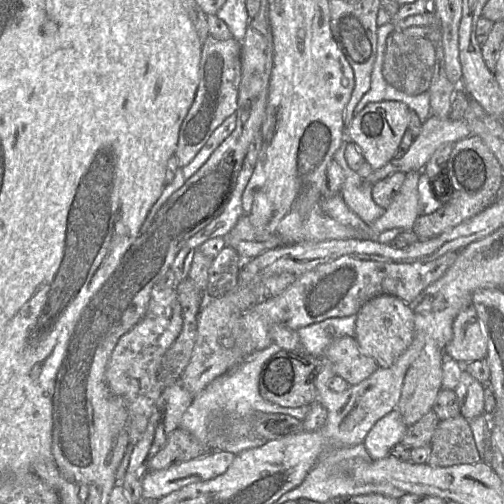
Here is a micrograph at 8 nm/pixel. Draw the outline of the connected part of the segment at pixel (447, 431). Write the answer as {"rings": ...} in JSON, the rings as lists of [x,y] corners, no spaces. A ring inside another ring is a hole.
{"rings":[[[461,415],[440,421],[430,446],[431,454],[427,463],[433,467],[476,464],[482,461],[470,422]]]}

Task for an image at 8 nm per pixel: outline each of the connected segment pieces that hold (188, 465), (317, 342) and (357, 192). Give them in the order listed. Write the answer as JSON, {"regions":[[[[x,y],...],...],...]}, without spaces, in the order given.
{"regions":[[[[212,451],[162,470],[147,470],[141,479],[142,496],[156,500],[192,483],[208,481],[227,471],[235,454]]],[[[356,314],[334,317],[298,329],[303,351],[312,356],[322,357],[335,339],[342,336],[355,338],[356,319]]],[[[345,155],[340,166],[344,174],[341,189],[343,201],[367,225],[381,217],[386,209],[378,206],[372,198],[372,188],[365,184],[356,171],[350,169]]]]}

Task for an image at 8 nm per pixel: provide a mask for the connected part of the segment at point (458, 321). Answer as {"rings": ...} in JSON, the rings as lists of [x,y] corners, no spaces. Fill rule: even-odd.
{"rings":[[[475,308],[462,310],[453,322],[453,336],[444,349],[446,358],[462,364],[485,359],[487,343]]]}

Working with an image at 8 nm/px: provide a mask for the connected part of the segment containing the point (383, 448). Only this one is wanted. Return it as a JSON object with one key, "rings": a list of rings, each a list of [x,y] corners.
{"rings":[[[397,408],[379,419],[363,441],[372,460],[386,458],[390,450],[400,443],[407,428]]]}

